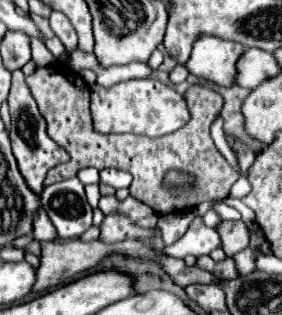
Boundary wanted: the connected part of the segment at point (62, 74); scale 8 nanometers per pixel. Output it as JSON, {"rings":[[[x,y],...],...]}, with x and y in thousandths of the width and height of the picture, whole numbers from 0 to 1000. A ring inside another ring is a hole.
{"rings":[[[227,200],[128,213],[128,225],[92,244],[92,263],[135,327],[142,359],[156,365],[156,378],[170,390],[170,410],[163,410],[170,429],[199,454],[213,454],[213,467],[234,467],[234,479],[248,492],[241,517],[199,524],[191,537],[170,543],[156,587],[270,562],[270,549],[298,530],[340,530],[348,543],[376,537],[376,530],[433,537],[475,562],[468,587],[461,587],[468,594],[461,619],[482,625],[489,638],[532,651],[546,673],[553,670],[550,679],[567,686],[567,679],[589,683],[621,673],[624,663],[649,670],[688,660],[723,638],[794,632],[812,622],[823,587],[844,568],[844,552],[812,517],[801,517],[801,505],[780,492],[780,479],[766,473],[766,460],[745,435],[745,403],[752,403],[759,378],[780,365],[794,314],[773,289],[759,289],[716,263],[688,263],[652,295],[652,314],[660,314],[660,333],[674,352],[674,384],[645,410],[631,410],[603,429],[582,429],[567,441],[532,441],[532,435],[468,429],[468,422],[404,422],[404,429],[397,422],[383,422],[383,429],[333,422],[333,384],[326,384],[319,346],[312,346],[312,270],[270,225],[255,225]],[[596,543],[638,543],[674,562],[702,562],[709,587],[691,594],[681,587],[660,613],[624,606],[624,600],[582,600],[582,556]]]}

